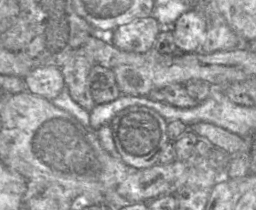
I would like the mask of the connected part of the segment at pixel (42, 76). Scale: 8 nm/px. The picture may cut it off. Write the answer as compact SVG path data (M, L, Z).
M55 66L37 67L24 78L27 90L49 101L55 99L65 87L61 68Z

